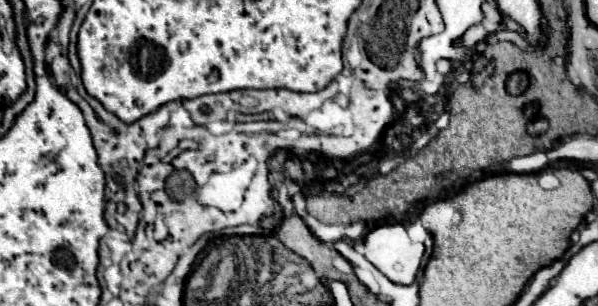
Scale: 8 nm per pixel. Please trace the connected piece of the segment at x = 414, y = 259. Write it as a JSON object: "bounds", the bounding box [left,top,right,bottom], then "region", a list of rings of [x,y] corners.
{"bounds":[365,224,423,284],"region":[[[401,224],[373,228],[365,240],[365,258],[395,284],[411,284],[419,270],[423,250],[409,240]]]}

